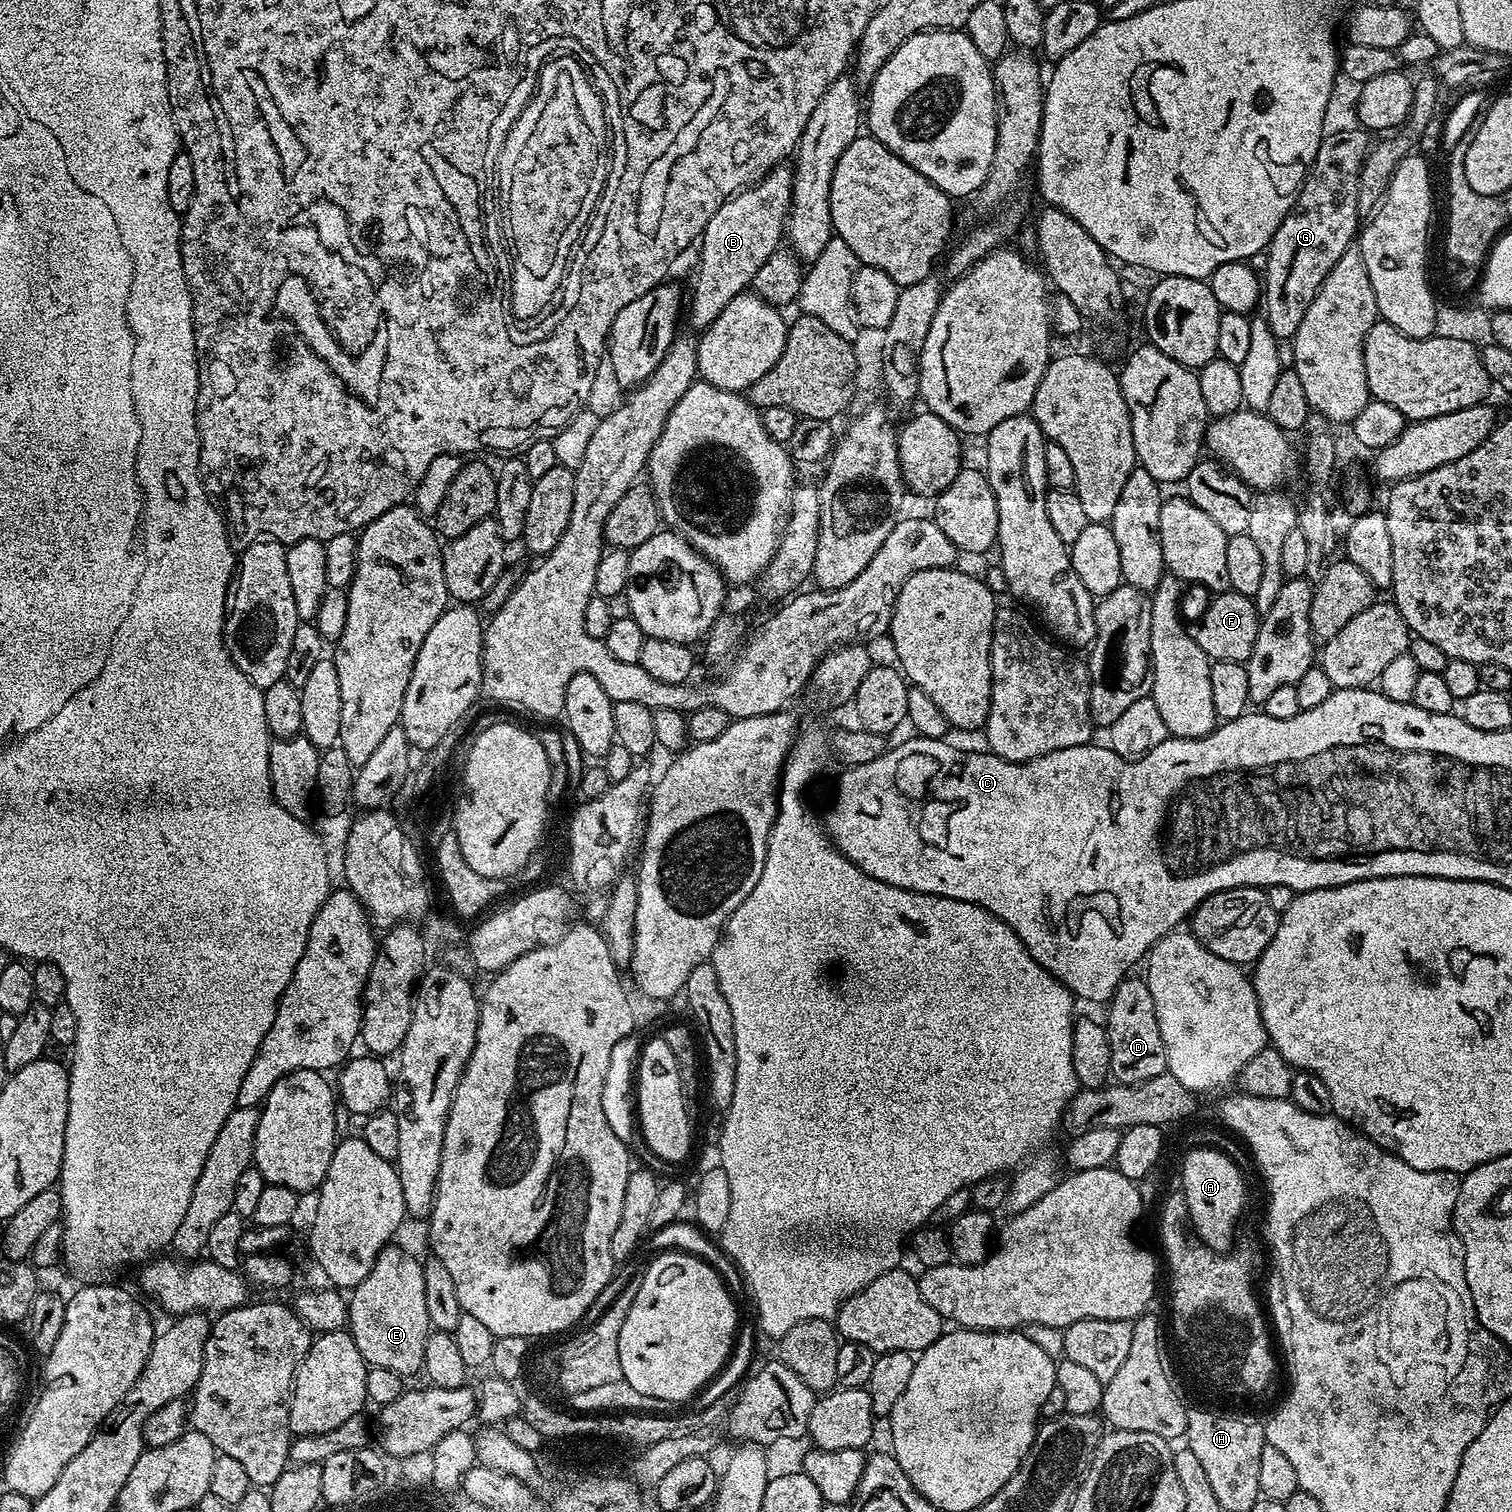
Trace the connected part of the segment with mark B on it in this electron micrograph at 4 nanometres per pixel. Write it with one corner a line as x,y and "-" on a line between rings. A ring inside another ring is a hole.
781,166
771,168
766,174
766,178
762,178
742,192
737,192
722,206
718,206
718,210
710,218
710,222
706,222
704,231
698,240
700,265
696,268
696,297
693,298
689,310
688,307
686,310
687,319
689,316
696,330
710,327
714,318
718,318
718,314
722,314
722,310
726,310
726,306
730,306
730,302
734,302
734,298
738,298
738,294
751,289
754,274
758,274
758,270
762,270
766,258
770,258
770,254
774,254
785,239
788,211
791,205
792,168

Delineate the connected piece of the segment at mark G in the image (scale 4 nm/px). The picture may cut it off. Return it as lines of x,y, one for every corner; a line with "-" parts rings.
1359,126
1340,128
1337,132
1329,131
1318,146
1318,154
1296,196
1295,204
1268,244
1268,261
1264,264
1264,272
1262,268
1262,319
1281,342
1291,341
1298,326
1302,326
1302,318
1306,318
1306,310
1310,310
1310,302
1314,302
1326,274
1330,274
1334,262
1338,262
1338,258
1342,258
1342,254
1346,254
1346,250
1353,247
1357,239
1358,225
1362,220
1358,210
1359,172
1367,158
1369,147
1369,133

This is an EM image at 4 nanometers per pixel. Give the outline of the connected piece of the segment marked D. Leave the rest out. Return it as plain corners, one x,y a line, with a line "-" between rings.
1129,975
1106,1004
1106,1027
1110,1042
1111,1079
1118,1084
1141,1084
1150,1078
1158,1078
1168,1071
1166,1062
1166,1046
1162,1042
1162,1030
1158,1030
1158,1014
1154,1010
1154,997
1150,995
1147,979

